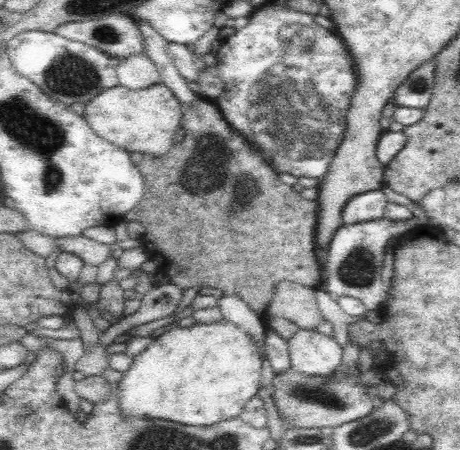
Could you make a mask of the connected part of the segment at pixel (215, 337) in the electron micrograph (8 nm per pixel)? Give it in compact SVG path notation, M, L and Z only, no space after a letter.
M219 320L191 327L175 327L154 339L149 346L132 358L130 369L118 382L118 406L122 414L158 418L189 426L206 427L239 416L242 408L260 389L262 357L256 340L240 326Z

